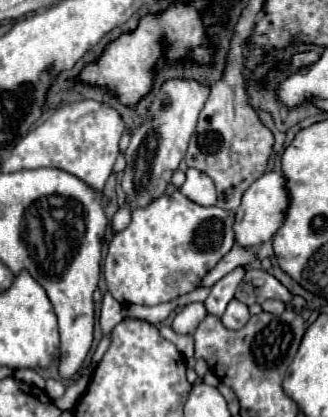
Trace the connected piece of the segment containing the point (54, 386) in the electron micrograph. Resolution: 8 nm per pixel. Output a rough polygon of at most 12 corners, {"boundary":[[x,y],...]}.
{"boundary":[[60,380],[46,381],[45,392],[52,400],[63,396],[66,387]]}

